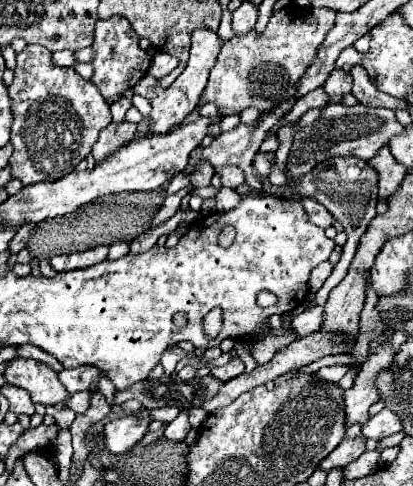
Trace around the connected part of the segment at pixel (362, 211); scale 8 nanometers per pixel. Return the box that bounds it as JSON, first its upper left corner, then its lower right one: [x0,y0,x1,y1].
[294,158,378,306]

